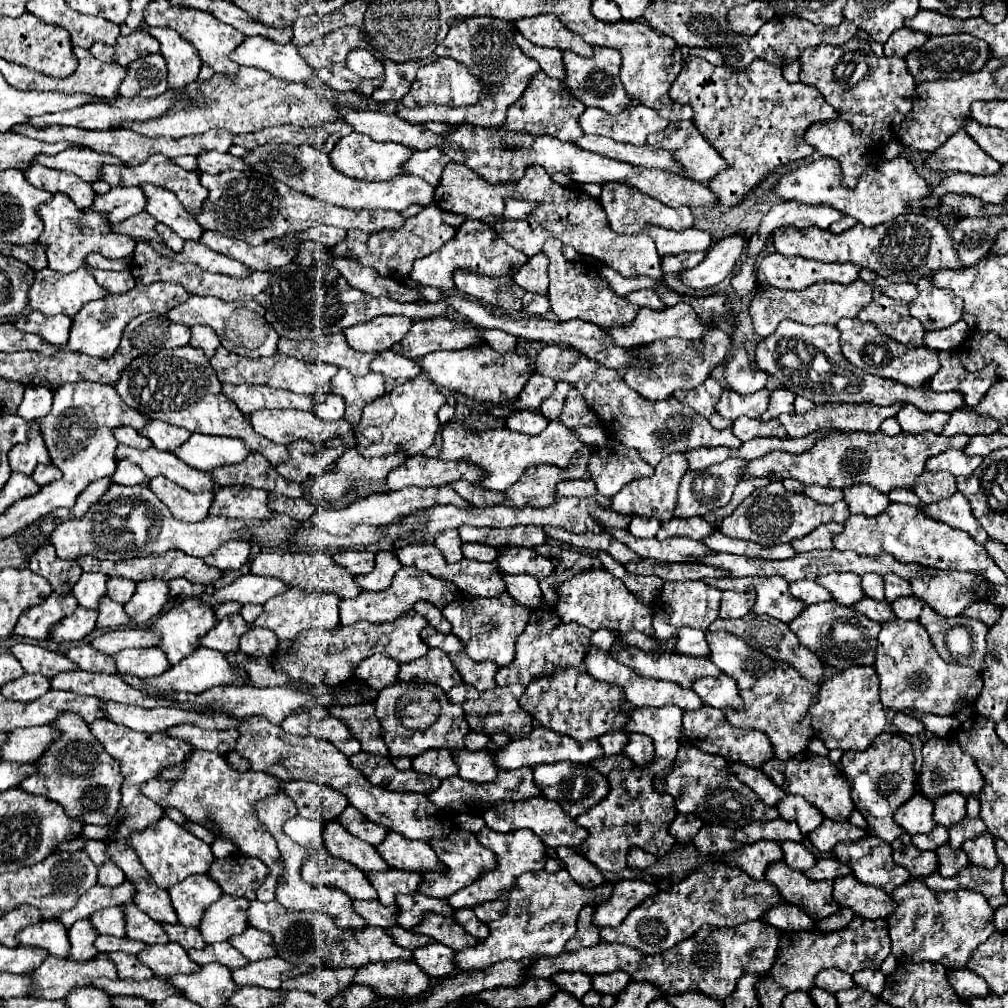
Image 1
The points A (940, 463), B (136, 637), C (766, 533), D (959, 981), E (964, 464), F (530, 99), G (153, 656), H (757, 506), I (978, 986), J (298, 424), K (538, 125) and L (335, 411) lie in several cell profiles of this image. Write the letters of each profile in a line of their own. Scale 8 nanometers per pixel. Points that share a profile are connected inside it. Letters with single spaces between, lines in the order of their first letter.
A E
B
C H
D I
F K
G
J
L

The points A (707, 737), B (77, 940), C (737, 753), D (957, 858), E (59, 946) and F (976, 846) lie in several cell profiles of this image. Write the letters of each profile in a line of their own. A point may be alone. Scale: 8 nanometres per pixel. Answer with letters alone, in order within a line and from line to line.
A C
B
D
E
F

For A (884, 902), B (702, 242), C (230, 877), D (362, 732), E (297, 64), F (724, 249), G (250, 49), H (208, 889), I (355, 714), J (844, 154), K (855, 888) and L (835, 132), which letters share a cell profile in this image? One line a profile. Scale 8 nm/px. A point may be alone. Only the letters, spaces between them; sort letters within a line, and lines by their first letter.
A K
B
C
D I
E G
F
H
J L

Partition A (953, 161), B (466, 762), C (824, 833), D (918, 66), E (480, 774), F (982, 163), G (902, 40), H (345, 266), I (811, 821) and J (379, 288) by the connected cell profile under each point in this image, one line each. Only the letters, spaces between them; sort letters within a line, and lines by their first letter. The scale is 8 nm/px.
A F
B E
C
D
G
H J
I

